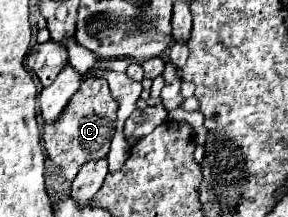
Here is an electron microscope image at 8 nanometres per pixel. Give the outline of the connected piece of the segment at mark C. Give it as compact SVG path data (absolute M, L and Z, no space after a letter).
M87 79L81 83L79 91L73 95L61 117L43 127L43 141L49 159L61 167L63 177L75 179L83 163L93 159L103 159L109 153L109 145L115 133L119 103L111 95L107 79Z

